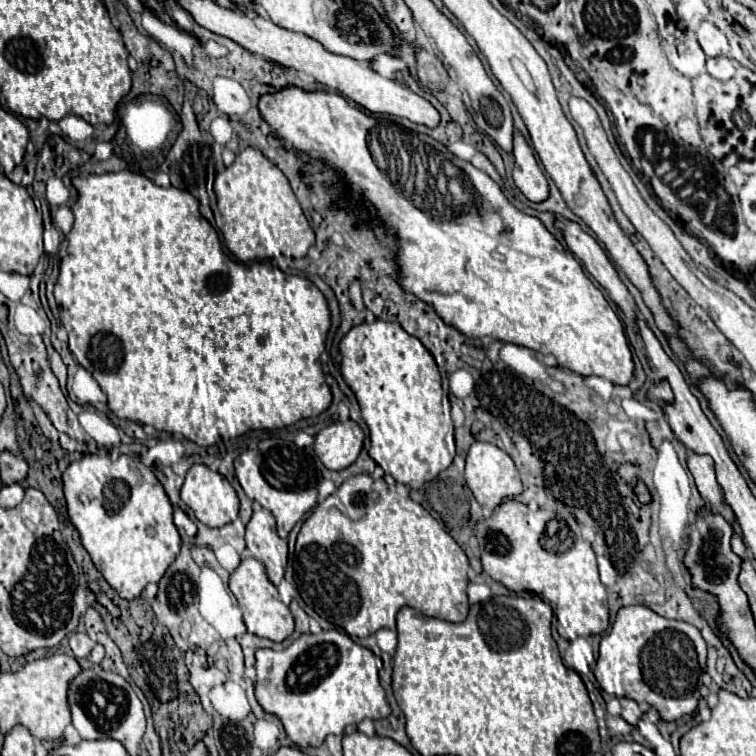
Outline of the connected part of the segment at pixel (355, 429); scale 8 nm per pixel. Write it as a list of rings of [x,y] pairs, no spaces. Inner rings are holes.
[[[337,422],[323,428],[315,436],[315,454],[325,464],[325,468],[343,470],[357,460],[363,440],[365,434],[357,422]]]

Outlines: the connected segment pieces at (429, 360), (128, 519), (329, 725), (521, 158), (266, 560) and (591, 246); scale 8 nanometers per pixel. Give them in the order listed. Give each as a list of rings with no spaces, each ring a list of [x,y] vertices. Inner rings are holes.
[[[383,320],[353,326],[351,332],[341,340],[339,348],[343,356],[341,374],[357,396],[361,416],[369,428],[369,456],[385,470],[385,474],[391,474],[399,484],[409,488],[421,488],[427,480],[433,480],[439,472],[451,466],[456,455],[451,405],[442,389],[441,374],[429,350],[417,338],[409,336],[397,322]]]
[[[89,454],[83,460],[69,464],[69,468],[63,472],[63,488],[69,520],[79,530],[85,550],[89,552],[95,568],[111,584],[111,588],[121,598],[133,600],[149,582],[157,584],[167,566],[171,566],[171,562],[177,558],[181,546],[179,532],[173,524],[171,502],[157,476],[137,456],[131,454],[121,454],[115,462],[109,460],[109,456]]]
[[[323,630],[321,634],[303,634],[285,650],[257,650],[257,680],[255,696],[265,712],[281,718],[287,736],[301,748],[317,748],[329,734],[343,734],[347,726],[355,726],[365,718],[379,720],[391,714],[391,706],[381,688],[377,664],[379,657],[359,644],[355,644],[341,630]]]
[[[515,130],[515,146],[513,146],[515,166],[513,166],[513,180],[517,188],[533,202],[541,202],[549,196],[547,180],[535,160],[533,148],[527,144],[521,132]]]
[[[257,502],[253,504],[253,516],[247,524],[245,542],[249,554],[265,564],[269,580],[279,586],[288,562],[288,543],[277,536],[273,514]]]
[[[557,216],[555,218],[555,228],[559,228],[563,232],[563,238],[565,238],[569,250],[579,260],[583,260],[589,274],[609,292],[609,298],[625,312],[625,316],[635,320],[637,306],[635,306],[629,290],[621,282],[615,266],[609,262],[609,258],[607,258],[605,250],[601,248],[601,244],[591,234],[587,234],[579,226],[579,222],[573,222],[569,218]]]

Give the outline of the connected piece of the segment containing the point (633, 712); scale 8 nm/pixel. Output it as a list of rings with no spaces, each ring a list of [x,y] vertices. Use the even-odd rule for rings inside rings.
[[[621,698],[621,706],[623,706],[623,720],[627,720],[631,726],[637,726],[637,722],[641,720],[641,710],[639,710],[639,704],[635,700],[627,700],[627,698]]]

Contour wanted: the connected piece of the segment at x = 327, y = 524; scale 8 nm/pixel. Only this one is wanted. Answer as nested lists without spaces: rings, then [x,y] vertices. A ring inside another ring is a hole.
[[[359,474],[359,476],[353,476],[353,478],[347,478],[327,500],[317,504],[315,510],[311,512],[311,516],[305,520],[305,524],[301,526],[301,532],[297,536],[295,554],[297,554],[297,560],[293,562],[293,570],[295,570],[295,582],[297,582],[297,588],[299,588],[303,602],[307,606],[311,606],[321,618],[325,618],[333,626],[345,630],[351,638],[367,638],[381,628],[395,630],[395,614],[403,606],[415,608],[417,612],[421,612],[425,616],[433,616],[433,618],[441,618],[441,620],[449,620],[449,622],[463,622],[469,614],[469,600],[467,600],[469,560],[467,560],[463,548],[449,536],[449,532],[441,526],[441,522],[437,522],[421,504],[413,502],[411,498],[399,496],[395,490],[391,490],[387,486],[387,482],[383,478],[373,480],[369,474]]]

